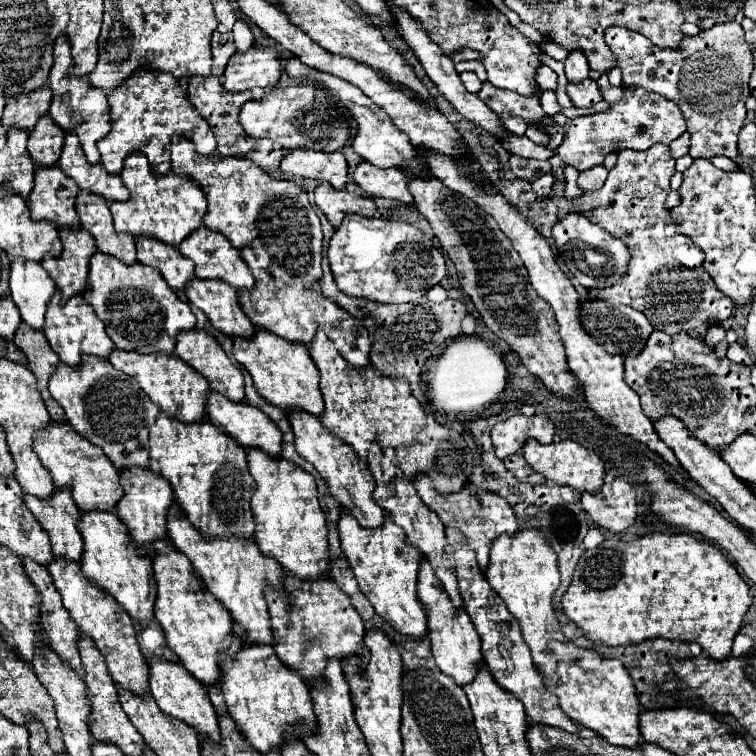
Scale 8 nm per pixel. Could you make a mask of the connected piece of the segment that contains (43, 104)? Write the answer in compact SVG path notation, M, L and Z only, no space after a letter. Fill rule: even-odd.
M49 86L37 88L33 92L21 94L21 96L11 96L11 98L7 98L7 106L5 106L1 124L31 130L33 124L43 114L47 114L49 100L51 100L51 88Z

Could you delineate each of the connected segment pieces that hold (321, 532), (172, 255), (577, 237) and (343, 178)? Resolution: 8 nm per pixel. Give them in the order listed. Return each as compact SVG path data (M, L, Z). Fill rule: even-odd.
M257 448L247 450L249 474L255 480L251 512L255 518L255 542L259 550L277 560L299 578L317 578L329 572L327 524L317 500L317 484L309 472L281 456L267 456Z
M137 236L135 244L137 260L141 264L157 268L175 292L185 290L187 282L195 276L193 262L181 256L179 248L169 248L169 244L161 244L161 240L153 240L149 236Z
M567 214L553 228L553 238L561 260L569 268L571 276L579 280L585 288L609 288L617 284L629 266L629 248L623 240L617 240L597 224L591 224L583 214Z
M291 150L283 162L281 172L291 178L313 178L319 182L331 182L341 190L347 184L347 160L343 152L315 152L315 150Z

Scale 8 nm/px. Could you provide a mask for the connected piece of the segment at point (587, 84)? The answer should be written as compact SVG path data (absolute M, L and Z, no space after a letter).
M585 78L581 80L579 84L567 84L567 94L571 98L571 102L577 106L577 108L589 108L597 102L601 102L601 92L599 92L599 86L597 82L593 82L591 78Z

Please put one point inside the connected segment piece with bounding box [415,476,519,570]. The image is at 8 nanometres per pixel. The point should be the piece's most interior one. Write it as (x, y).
(481, 515)

